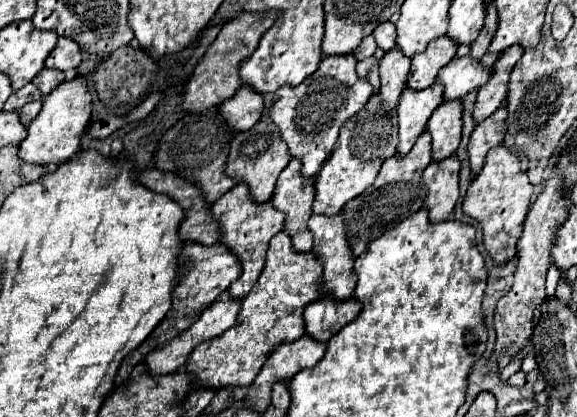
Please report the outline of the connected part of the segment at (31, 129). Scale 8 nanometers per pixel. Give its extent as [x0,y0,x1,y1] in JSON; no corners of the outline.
[18,78,92,166]

